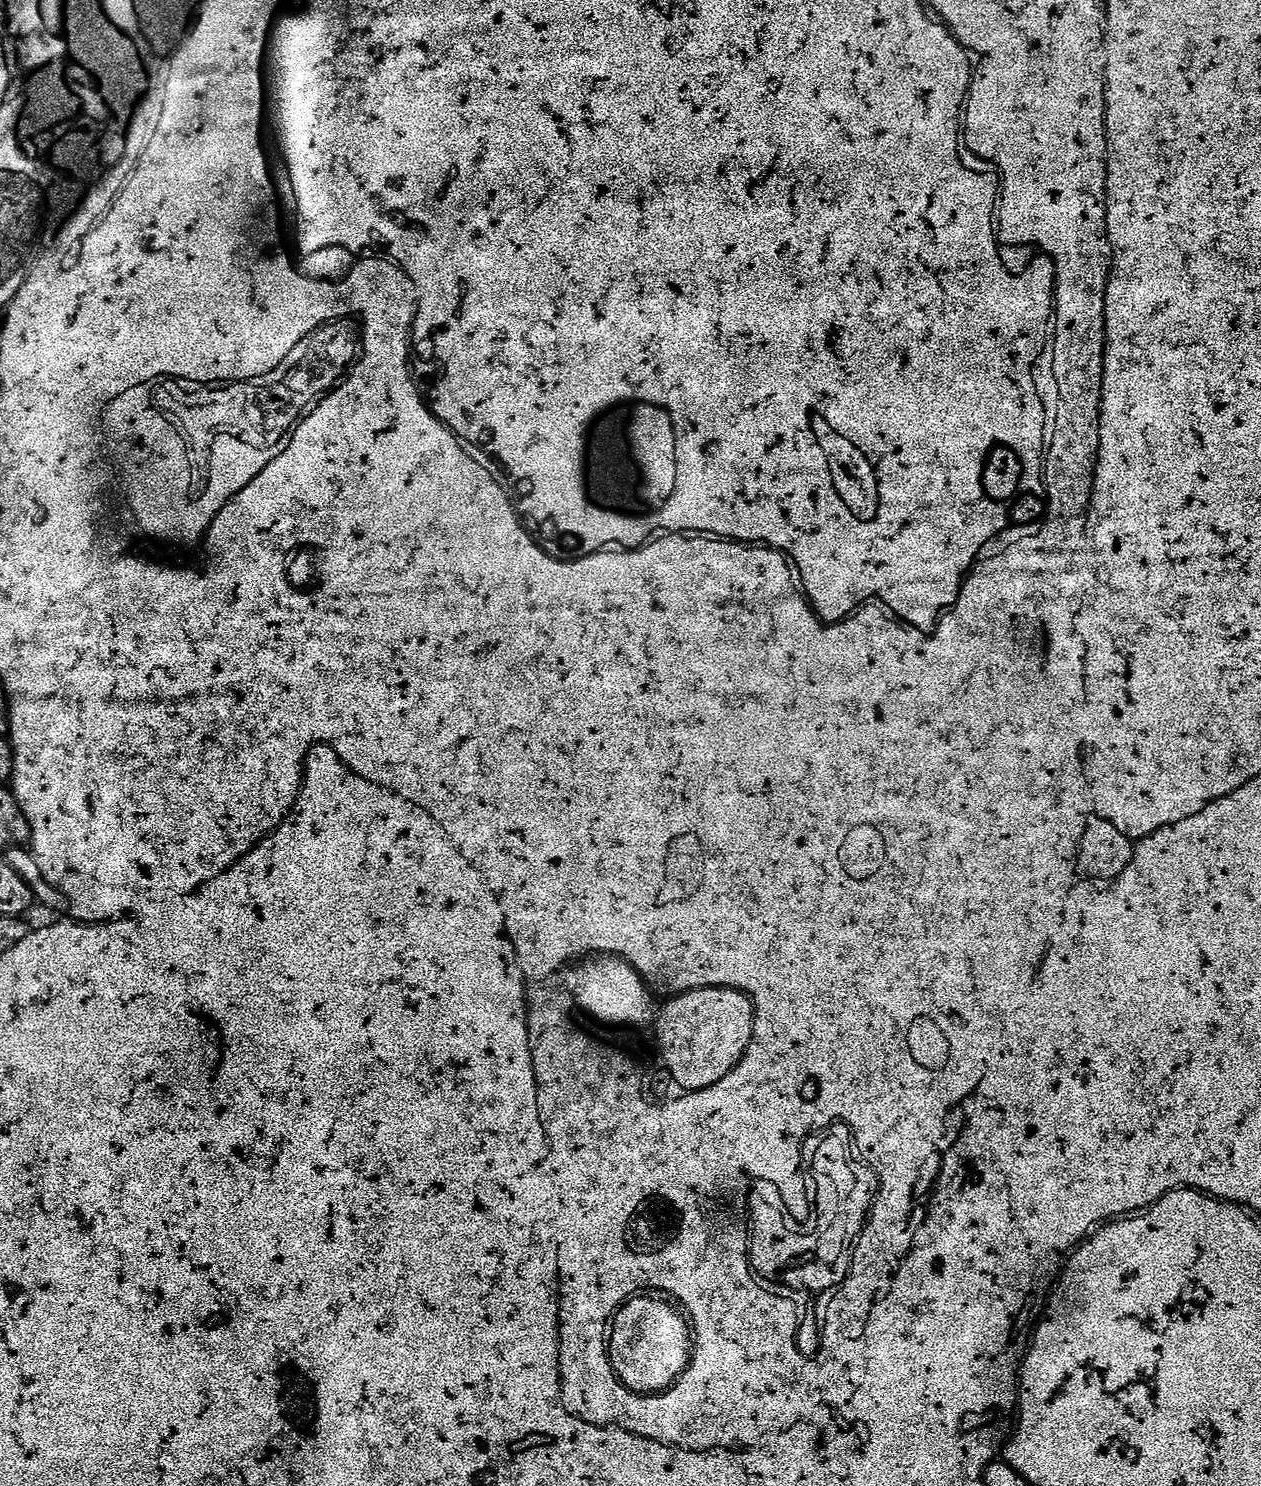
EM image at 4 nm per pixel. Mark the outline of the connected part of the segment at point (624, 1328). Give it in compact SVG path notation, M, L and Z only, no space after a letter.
M648 1284L646 1285L646 1290L642 1290L633 1296L631 1300L627 1300L618 1309L616 1315L612 1317L610 1331L606 1336L606 1343L608 1346L608 1355L613 1358L619 1358L619 1356L684 1356L683 1358L690 1358L696 1346L696 1320L692 1320L692 1312L688 1312L688 1304L684 1304L684 1300L680 1300L680 1296L676 1296L676 1292L668 1292L668 1288L656 1288L656 1284Z

